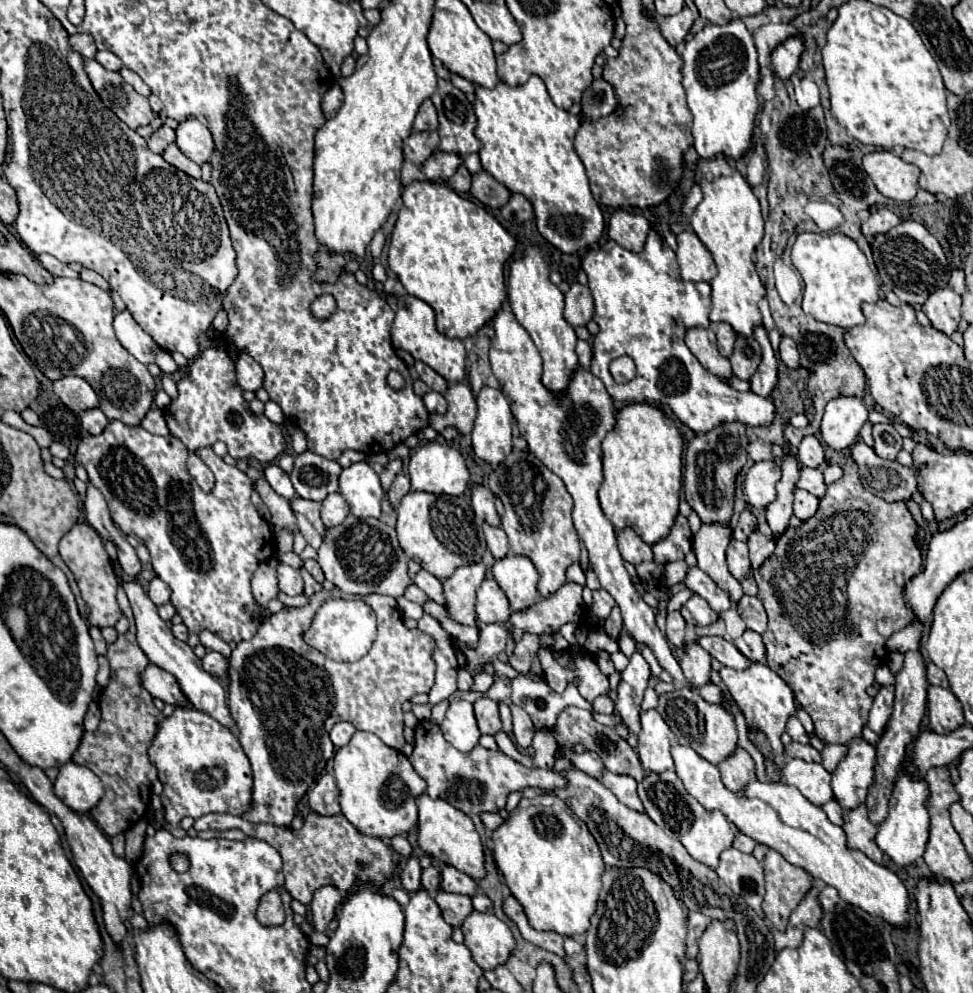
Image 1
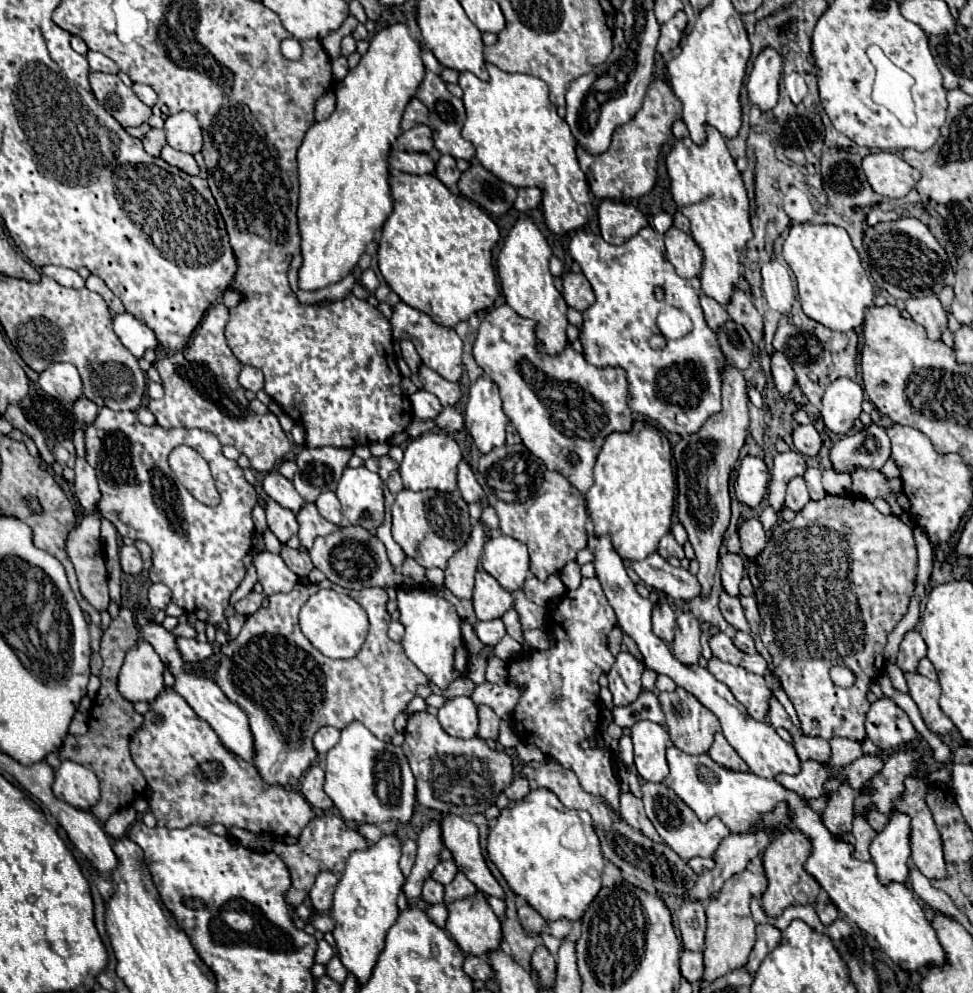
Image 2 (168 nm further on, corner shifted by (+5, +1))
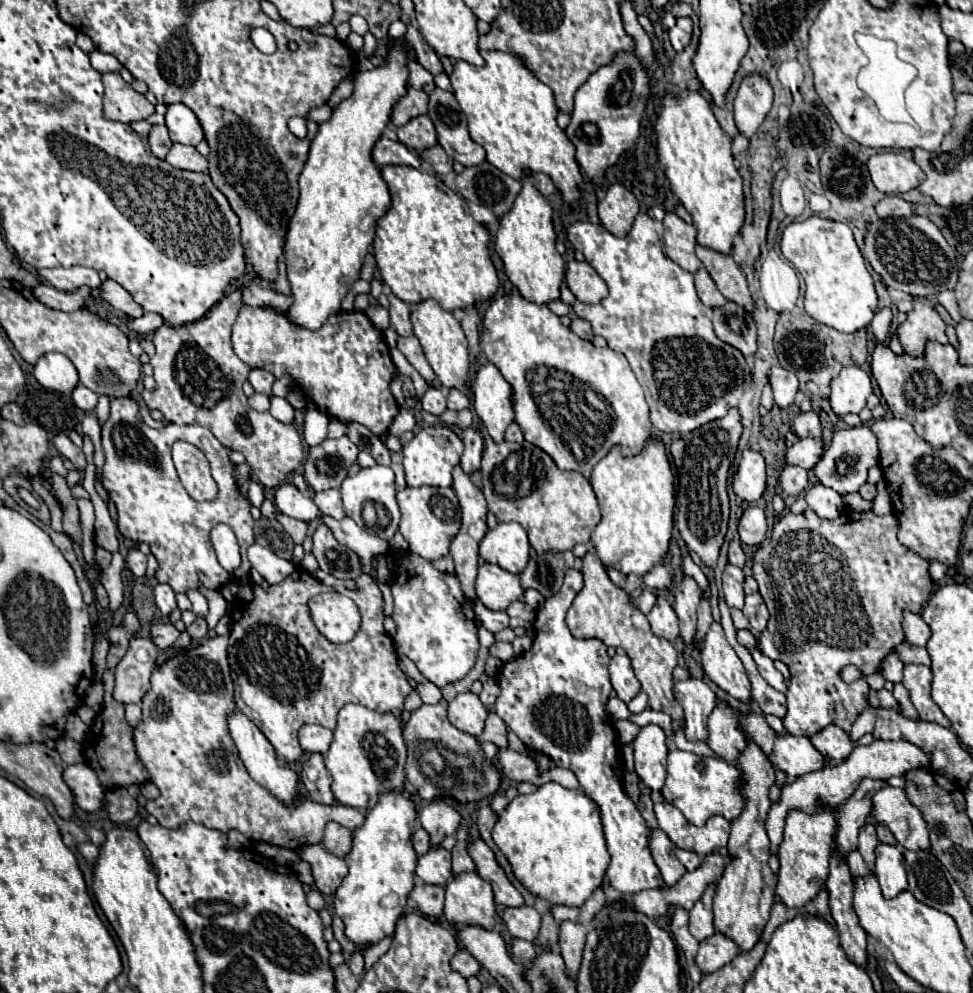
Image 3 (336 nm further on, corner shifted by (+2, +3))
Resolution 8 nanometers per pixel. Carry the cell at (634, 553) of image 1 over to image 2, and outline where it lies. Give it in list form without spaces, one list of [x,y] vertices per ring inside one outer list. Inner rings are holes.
[[[648,556],[644,560],[630,560],[628,566],[646,582],[646,586],[668,594],[674,600],[692,600],[702,594],[696,576],[684,568],[670,566],[662,556]]]

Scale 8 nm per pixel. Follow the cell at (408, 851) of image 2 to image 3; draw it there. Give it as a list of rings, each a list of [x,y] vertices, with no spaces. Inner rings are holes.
[[[417,828],[415,834],[413,834],[413,848],[417,852],[417,856],[425,854],[425,850],[431,848],[431,840],[429,840],[429,834],[425,828]]]

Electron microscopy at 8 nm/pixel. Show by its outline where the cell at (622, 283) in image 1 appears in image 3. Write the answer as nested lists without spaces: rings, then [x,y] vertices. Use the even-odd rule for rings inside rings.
[[[639,212],[635,216],[633,228],[625,238],[613,236],[601,224],[573,224],[567,230],[569,242],[583,252],[585,260],[601,274],[601,278],[609,286],[609,296],[605,300],[601,300],[599,304],[585,304],[577,300],[573,304],[573,312],[579,318],[591,322],[593,332],[603,336],[609,348],[621,352],[629,360],[637,380],[645,388],[653,426],[661,432],[687,434],[711,420],[723,418],[729,412],[729,408],[737,406],[739,398],[749,388],[751,370],[747,366],[745,356],[737,348],[721,342],[715,336],[711,326],[713,310],[699,300],[693,284],[693,274],[677,266],[669,256],[665,256],[661,244],[663,232],[663,224],[649,218],[647,212]]]

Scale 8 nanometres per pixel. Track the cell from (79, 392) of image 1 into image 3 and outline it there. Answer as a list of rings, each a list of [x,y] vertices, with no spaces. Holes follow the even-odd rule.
[[[59,352],[43,354],[33,366],[33,376],[41,386],[61,394],[71,394],[73,388],[79,384],[79,376],[73,362],[69,362],[69,358]]]

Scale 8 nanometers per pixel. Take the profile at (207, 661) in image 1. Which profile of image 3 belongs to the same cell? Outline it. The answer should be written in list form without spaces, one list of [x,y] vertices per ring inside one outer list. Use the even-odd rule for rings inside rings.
[[[161,620],[151,622],[151,640],[155,642],[157,648],[165,650],[165,648],[169,648],[177,638],[179,638],[179,630],[177,630],[173,624],[161,622]]]

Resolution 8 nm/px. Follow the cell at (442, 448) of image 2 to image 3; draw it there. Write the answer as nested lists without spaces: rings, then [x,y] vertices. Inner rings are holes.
[[[423,426],[405,446],[403,446],[403,468],[405,468],[405,482],[407,486],[451,486],[451,470],[459,464],[463,454],[461,438],[447,426]]]

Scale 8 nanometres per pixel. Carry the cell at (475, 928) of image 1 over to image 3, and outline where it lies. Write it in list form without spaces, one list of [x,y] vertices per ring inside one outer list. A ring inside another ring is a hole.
[[[475,870],[455,874],[445,886],[445,918],[451,924],[473,922],[491,930],[495,926],[495,900],[487,880]]]

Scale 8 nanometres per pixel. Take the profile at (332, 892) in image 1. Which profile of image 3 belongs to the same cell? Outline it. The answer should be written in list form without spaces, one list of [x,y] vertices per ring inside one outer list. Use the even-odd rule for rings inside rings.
[[[305,846],[301,848],[301,858],[305,862],[311,864],[311,872],[313,872],[313,880],[315,880],[315,886],[331,896],[337,886],[341,884],[341,880],[345,878],[347,874],[347,864],[343,858],[327,852],[323,846]]]

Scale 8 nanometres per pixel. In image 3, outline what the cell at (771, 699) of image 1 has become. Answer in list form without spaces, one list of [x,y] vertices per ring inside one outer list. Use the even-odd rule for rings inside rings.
[[[713,622],[707,632],[701,650],[701,666],[705,670],[705,676],[709,676],[729,696],[741,702],[751,700],[751,686],[745,678],[741,660],[737,658],[729,642],[725,642],[725,632],[721,630],[719,622]]]

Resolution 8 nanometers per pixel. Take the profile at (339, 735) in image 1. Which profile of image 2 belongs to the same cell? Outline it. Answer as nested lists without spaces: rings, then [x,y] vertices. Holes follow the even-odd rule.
[[[324,726],[314,734],[314,748],[318,754],[326,754],[332,746],[336,746],[338,740],[340,740],[340,730],[332,726]]]

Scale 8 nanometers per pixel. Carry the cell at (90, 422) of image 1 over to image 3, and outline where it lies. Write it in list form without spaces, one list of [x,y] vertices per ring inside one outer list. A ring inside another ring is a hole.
[[[81,384],[73,390],[71,398],[73,398],[75,406],[77,406],[77,408],[81,408],[81,410],[85,410],[85,412],[89,412],[89,410],[93,410],[93,408],[97,406],[97,394],[95,394],[93,390],[89,390],[89,388],[85,388],[85,386],[81,386]]]

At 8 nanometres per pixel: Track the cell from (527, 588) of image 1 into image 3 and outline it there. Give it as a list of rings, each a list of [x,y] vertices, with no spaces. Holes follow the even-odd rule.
[[[499,522],[483,536],[479,556],[505,570],[513,570],[513,574],[521,574],[525,562],[529,562],[529,540],[525,528],[517,522]]]

